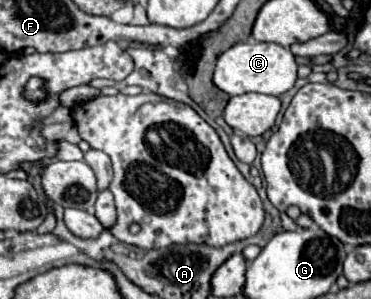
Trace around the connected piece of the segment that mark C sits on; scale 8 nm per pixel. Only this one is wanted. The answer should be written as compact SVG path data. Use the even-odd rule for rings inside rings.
M259 41L237 43L231 49L227 49L217 59L213 75L213 83L227 95L243 95L251 91L265 95L281 95L295 85L295 79L297 79L295 55L277 43L259 43Z

